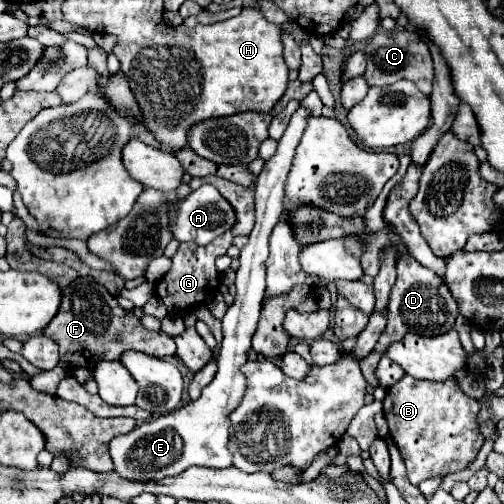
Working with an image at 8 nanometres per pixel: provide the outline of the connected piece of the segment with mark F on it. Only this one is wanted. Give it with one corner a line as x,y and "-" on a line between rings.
80,276
76,282
62,288
60,310
46,326
44,336
52,338
60,346
62,364
72,366
74,370
88,370
88,364
98,360
118,360
126,350
138,350
156,358
168,358
176,354
176,344
168,334
146,330
134,312
122,310
116,298
92,276

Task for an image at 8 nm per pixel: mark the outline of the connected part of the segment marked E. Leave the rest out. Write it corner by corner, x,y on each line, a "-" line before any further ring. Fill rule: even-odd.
300,108
290,118
290,124
284,132
284,136
278,140
276,154
266,162
264,170
256,178
256,224
250,234
248,244
240,252
240,264
236,270
236,302
228,308
226,316
222,318
222,334
224,340
220,344
218,354
218,372
214,380
202,390
200,398
172,410
156,420
142,422
132,432
118,436
110,442
110,456
114,460
114,470
128,480
148,482
148,480
160,480
166,476
174,476
184,472
190,466
204,466
204,468
230,468
232,466
232,452
228,450
230,420
228,416
232,410
240,404
240,398
244,396
244,382
240,368
248,360
246,354
250,350
252,334
256,332
256,324
262,310
262,298
266,290
266,270
264,262
268,258
268,236
272,228
276,226
280,212
284,208
284,182
288,176
288,170
292,166
294,150
300,142
300,136
306,128
308,110

